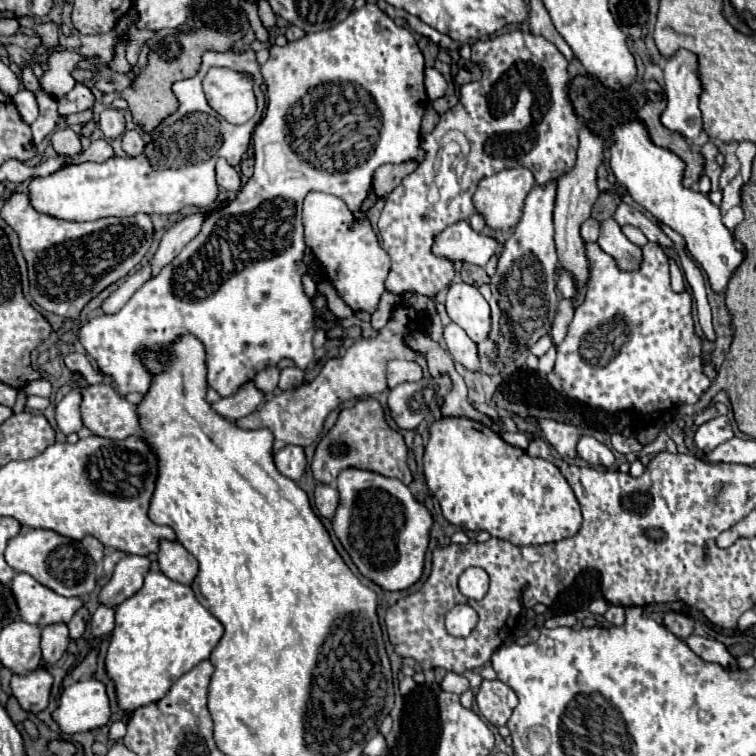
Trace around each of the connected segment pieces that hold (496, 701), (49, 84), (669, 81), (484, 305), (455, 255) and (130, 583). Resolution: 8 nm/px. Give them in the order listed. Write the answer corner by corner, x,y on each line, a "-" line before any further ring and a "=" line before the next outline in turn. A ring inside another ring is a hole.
484,680
476,694
476,704
490,724
504,726
518,704
518,698
514,690
500,680
=
52,50
48,58
48,70
40,78
40,90
52,98
62,98
74,88
72,70
78,66
82,56
70,50
=
680,48
674,56
670,56
666,60
664,90
668,96
668,106
662,112
662,124
672,132
680,132
688,140
696,138
702,130
702,112
698,108
698,98
702,94
702,82
700,82
700,74
698,74
698,58
694,52
=
452,284
448,288
446,312
474,342
482,342
490,334
490,306
476,286
=
468,222
452,224
450,228
442,230
434,242
434,254
476,266
486,266
490,256
500,254
502,250
504,246
498,240
474,232
=
124,556
110,578
110,582
102,588
102,604
118,606
122,600
130,598
134,592
142,588
144,576
150,570
150,560
146,556

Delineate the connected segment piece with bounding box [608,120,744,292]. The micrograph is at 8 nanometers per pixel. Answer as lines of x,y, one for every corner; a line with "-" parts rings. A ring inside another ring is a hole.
630,120
610,130
610,168
620,184
624,184
630,196
654,214
662,224
670,226
686,238
686,248
708,274
714,292
724,292
732,272
742,262
742,250
730,238
730,230
720,220
720,210
708,196
682,186
686,164
668,148
656,146
642,120

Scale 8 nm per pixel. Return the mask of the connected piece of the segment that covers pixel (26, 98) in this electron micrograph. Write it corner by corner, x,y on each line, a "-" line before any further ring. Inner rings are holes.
20,90
12,100
14,100
14,104
16,104
16,108
18,108
24,122
32,124
38,118
38,102
36,102
34,92

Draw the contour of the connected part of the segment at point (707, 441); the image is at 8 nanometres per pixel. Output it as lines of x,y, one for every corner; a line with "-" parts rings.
718,416
706,424
702,424
698,430
696,430
696,446
702,450
702,452
712,452
718,444
730,440
734,436
732,432
732,426
730,426
730,420
726,416

